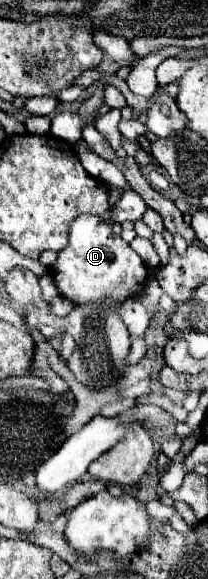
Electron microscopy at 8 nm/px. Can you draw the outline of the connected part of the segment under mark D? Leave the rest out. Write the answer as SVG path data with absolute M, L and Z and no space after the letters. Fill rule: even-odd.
M80 215L70 225L68 245L58 251L58 259L52 265L52 277L62 297L74 305L82 305L104 297L124 301L126 297L140 295L148 277L148 269L132 251L132 247L112 231L110 223L98 215Z

